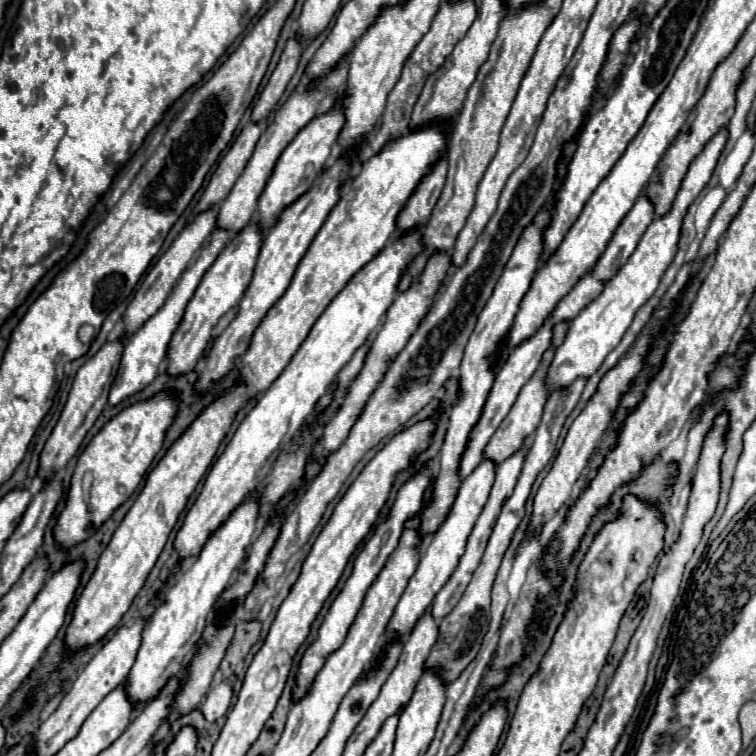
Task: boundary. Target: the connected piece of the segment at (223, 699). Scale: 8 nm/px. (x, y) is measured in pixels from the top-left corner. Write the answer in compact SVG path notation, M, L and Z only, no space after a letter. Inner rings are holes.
M227 681L215 683L207 695L207 699L203 701L201 709L207 721L217 721L219 717L223 717L231 705L231 697L233 697L233 689Z

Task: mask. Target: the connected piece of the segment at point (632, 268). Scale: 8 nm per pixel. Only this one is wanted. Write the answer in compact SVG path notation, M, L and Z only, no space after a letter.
M721 129L703 149L703 153L691 163L687 177L683 179L683 185L675 197L673 209L663 215L663 217L655 217L651 221L651 225L647 227L645 235L641 237L637 249L633 251L633 255L627 259L627 263L619 269L619 273L605 285L603 293L591 301L591 305L587 305L579 317L575 317L567 329L567 335L563 339L563 343L559 347L555 347L555 355L553 361L547 369L547 377L545 377L545 389L551 393L555 389L565 389L567 385L571 385L577 377L591 377L601 363L605 361L605 357L617 347L617 343L621 341L623 333L629 329L637 309L655 293L661 275L665 273L665 269L669 267L669 263L675 257L677 251L677 241L679 241L679 231L681 231L681 219L687 211L687 207L695 201L695 197L699 195L699 191L705 187L705 183L709 181L717 159L725 147L727 141L727 131Z

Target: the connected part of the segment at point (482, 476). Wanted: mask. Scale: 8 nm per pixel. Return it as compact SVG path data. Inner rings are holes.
M481 461L481 465L469 475L463 479L461 487L459 487L459 493L457 493L457 499L445 519L445 523L431 535L429 543L425 545L423 553L421 553L421 559L419 559L419 565L413 573L413 577L409 579L409 585L403 593L403 597L399 599L397 607L395 607L395 613L385 629L385 639L383 639L383 645L377 649L369 669L377 669L379 663L385 659L385 649L391 645L391 643L403 643L403 639L411 633L411 629L417 625L417 621L423 617L423 613L431 607L435 595L439 593L439 589L447 583L447 579L451 577L451 573L455 571L463 551L465 551L465 545L467 545L467 537L489 497L489 491L491 491L491 485L493 485L493 479L495 479L495 463L493 461Z

